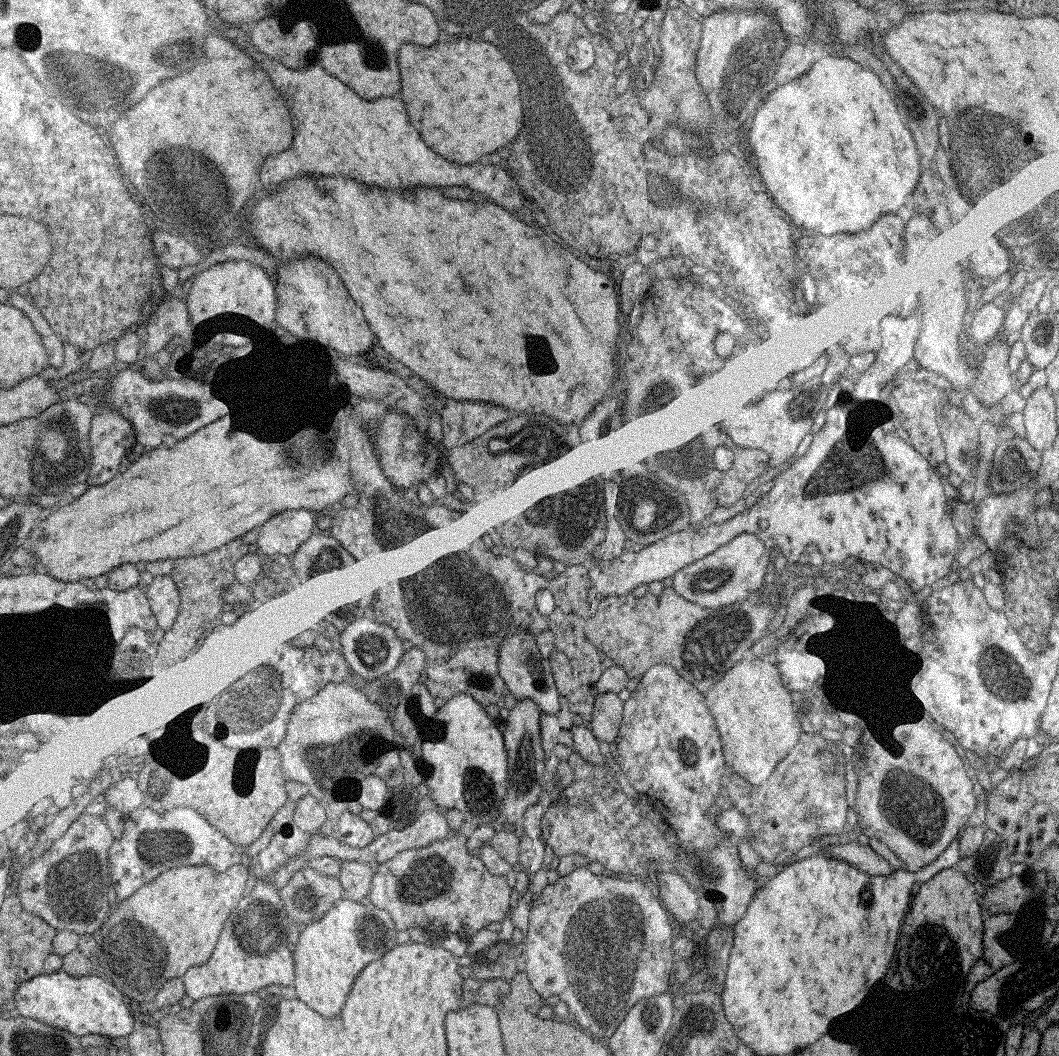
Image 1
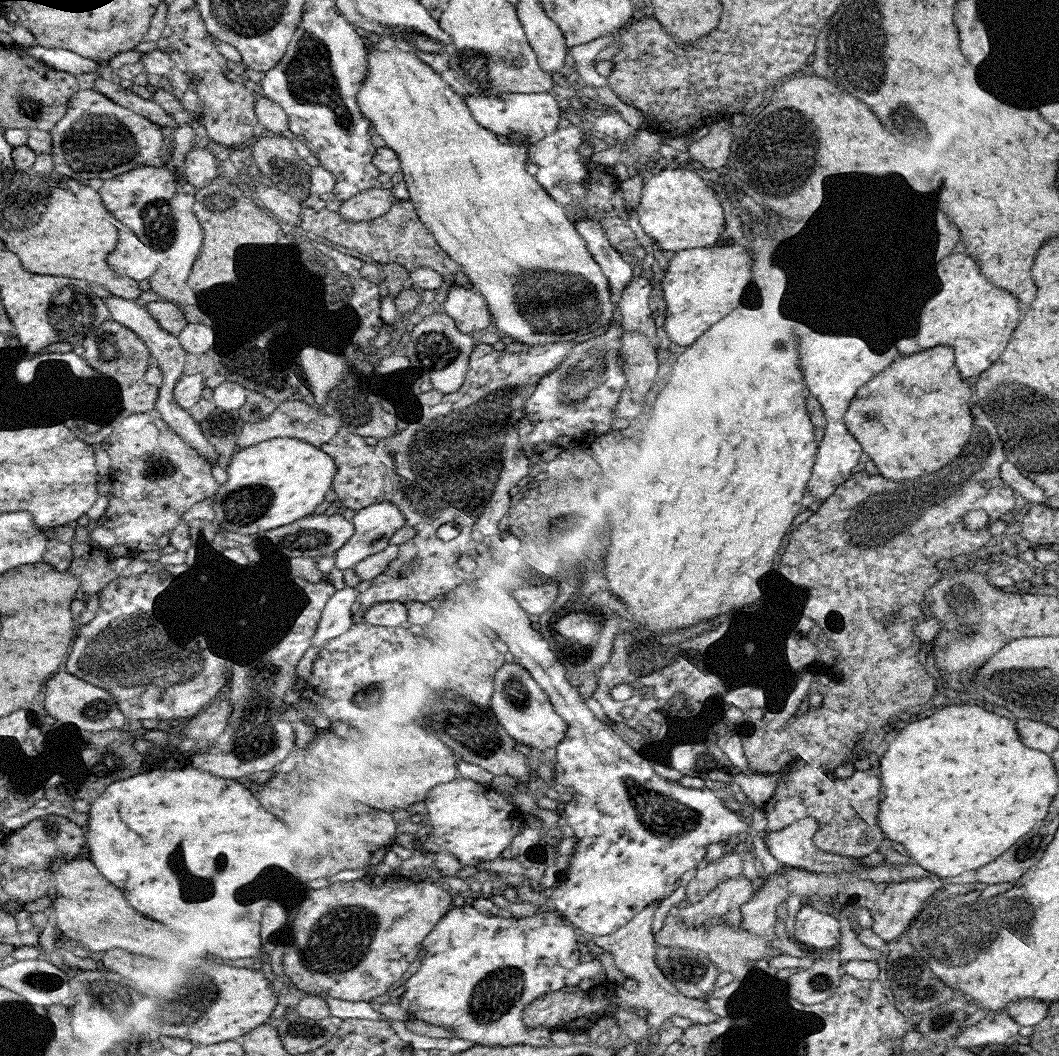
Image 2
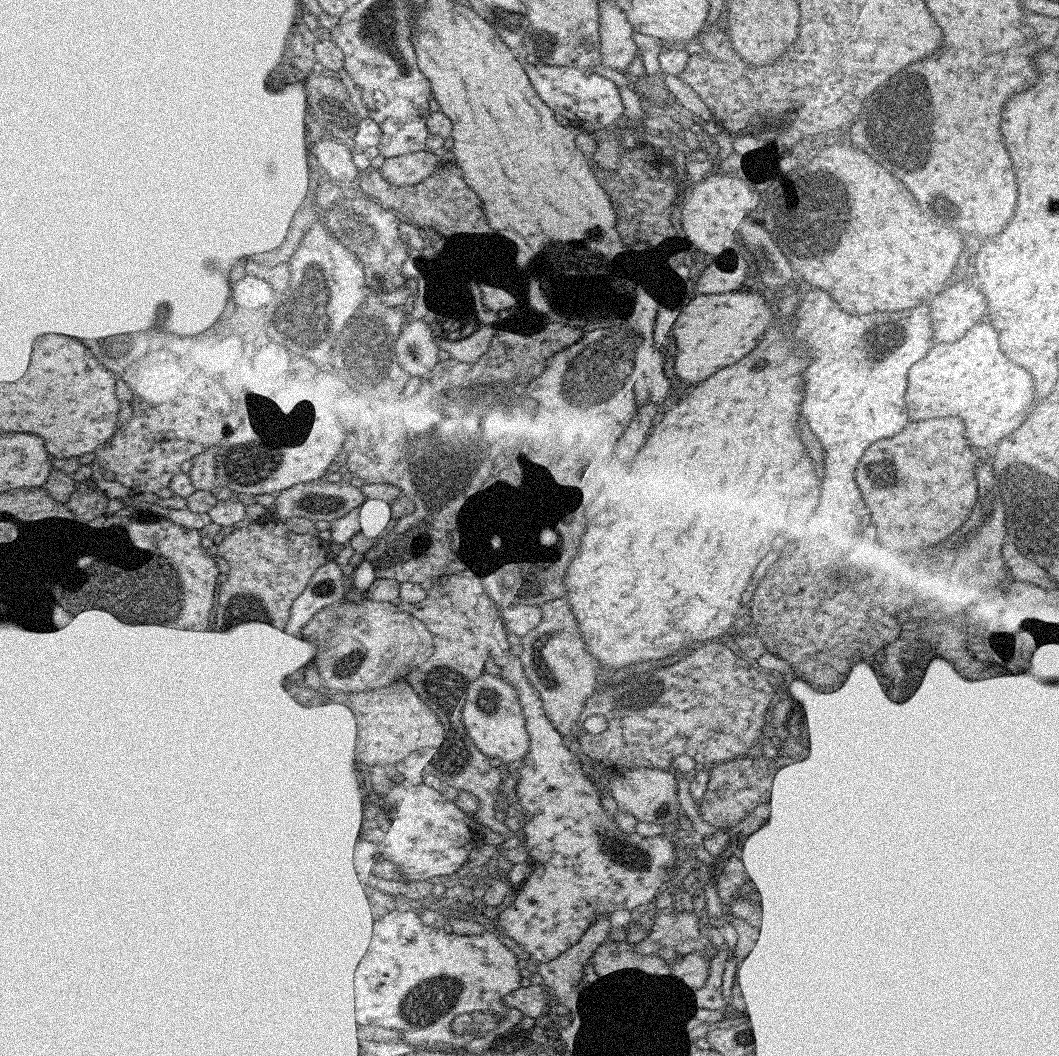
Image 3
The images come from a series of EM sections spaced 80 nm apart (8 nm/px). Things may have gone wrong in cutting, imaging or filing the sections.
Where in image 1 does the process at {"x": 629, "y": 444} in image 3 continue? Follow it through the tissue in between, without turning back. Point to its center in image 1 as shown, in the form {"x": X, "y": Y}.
{"x": 355, "y": 380}

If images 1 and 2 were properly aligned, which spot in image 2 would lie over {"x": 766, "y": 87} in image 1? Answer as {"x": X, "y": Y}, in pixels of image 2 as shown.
{"x": 1012, "y": 707}

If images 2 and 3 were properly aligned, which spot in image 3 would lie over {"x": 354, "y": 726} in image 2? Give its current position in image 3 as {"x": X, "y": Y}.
{"x": 329, "y": 693}

